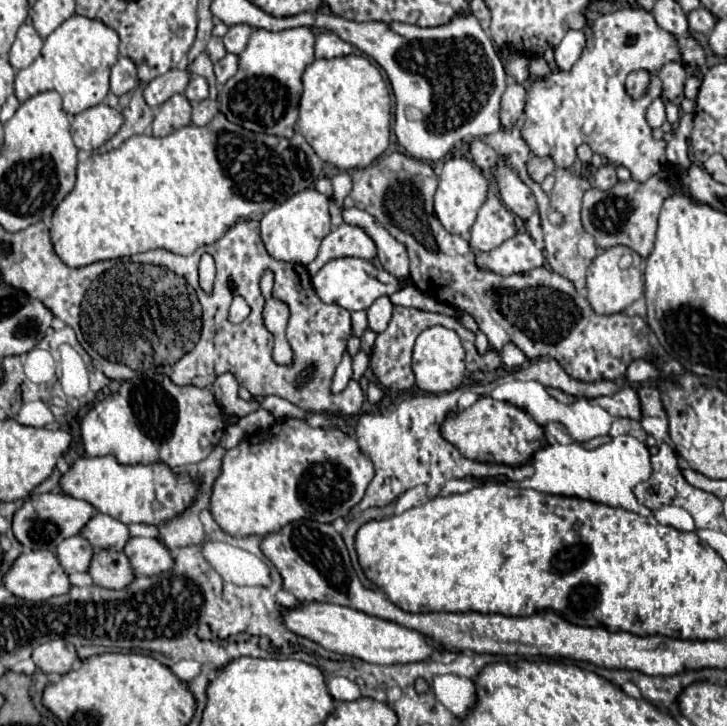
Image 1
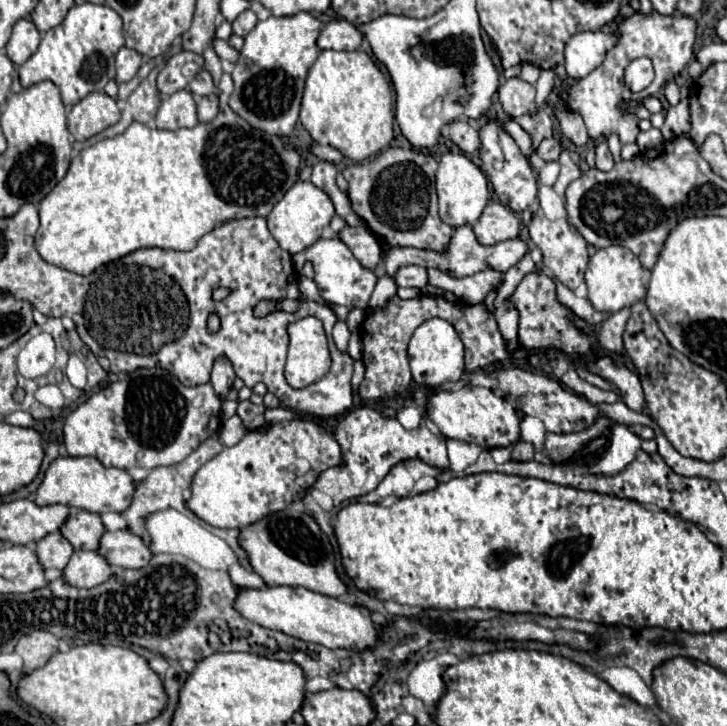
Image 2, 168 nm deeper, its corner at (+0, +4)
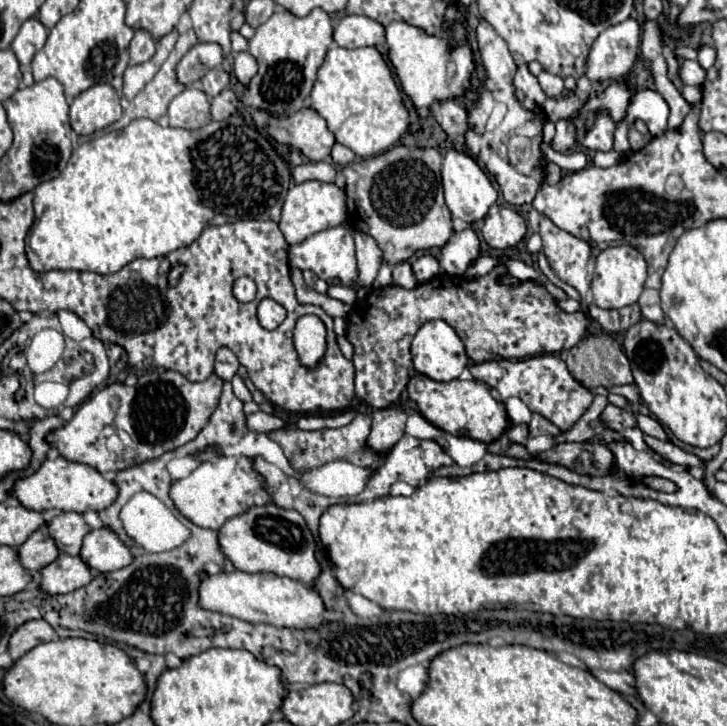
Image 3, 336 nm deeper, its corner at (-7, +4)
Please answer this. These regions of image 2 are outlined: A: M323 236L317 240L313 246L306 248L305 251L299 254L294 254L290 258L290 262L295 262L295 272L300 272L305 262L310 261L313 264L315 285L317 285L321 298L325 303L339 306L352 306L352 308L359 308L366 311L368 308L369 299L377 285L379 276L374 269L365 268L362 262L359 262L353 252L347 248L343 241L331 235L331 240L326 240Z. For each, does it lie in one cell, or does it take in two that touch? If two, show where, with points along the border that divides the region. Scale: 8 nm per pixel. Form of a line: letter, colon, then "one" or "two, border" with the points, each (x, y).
A: one

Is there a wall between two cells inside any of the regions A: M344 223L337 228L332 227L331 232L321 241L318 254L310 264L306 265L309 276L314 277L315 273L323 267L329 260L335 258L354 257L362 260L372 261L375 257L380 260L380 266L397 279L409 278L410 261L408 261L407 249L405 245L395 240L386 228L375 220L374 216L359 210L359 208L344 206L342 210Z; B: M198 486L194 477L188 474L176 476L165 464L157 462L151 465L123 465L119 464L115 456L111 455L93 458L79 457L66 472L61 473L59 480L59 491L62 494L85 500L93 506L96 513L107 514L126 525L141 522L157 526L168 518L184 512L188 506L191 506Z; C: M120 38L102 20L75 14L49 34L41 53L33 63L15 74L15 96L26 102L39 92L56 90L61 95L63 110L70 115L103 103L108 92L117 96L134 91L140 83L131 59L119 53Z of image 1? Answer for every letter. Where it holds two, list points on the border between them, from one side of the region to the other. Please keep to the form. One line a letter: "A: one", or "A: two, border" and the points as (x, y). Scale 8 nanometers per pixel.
A: two, border (344, 223), (360, 227), (374, 243), (376, 255)
B: one
C: two, border (120, 55), (110, 68), (110, 91)

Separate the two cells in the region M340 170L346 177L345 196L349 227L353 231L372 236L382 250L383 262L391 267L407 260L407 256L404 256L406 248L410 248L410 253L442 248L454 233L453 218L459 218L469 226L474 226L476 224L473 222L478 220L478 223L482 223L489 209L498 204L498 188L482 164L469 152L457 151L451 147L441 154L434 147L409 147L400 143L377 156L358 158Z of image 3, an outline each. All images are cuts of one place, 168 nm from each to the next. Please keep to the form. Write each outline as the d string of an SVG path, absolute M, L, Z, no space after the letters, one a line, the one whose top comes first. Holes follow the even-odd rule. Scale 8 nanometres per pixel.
M400 143L377 156L358 158L354 163L340 168L346 177L347 223L353 231L364 232L374 238L382 250L383 262L388 266L405 262L406 248L410 248L410 253L427 252L432 248L442 248L452 237L453 217L445 204L441 180L442 161L443 154L434 147L409 147Z
M449 147L443 154L441 180L445 204L450 210L451 217L463 220L469 226L476 225L473 223L476 220L478 220L478 223L482 223L489 209L498 204L499 191L494 184L494 180L486 173L482 164L479 164L469 152L461 152Z

